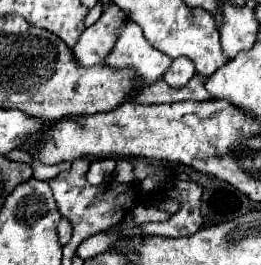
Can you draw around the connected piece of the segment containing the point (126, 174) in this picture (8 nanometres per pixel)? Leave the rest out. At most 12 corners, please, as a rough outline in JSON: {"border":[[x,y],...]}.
{"border":[[128,159],[116,161],[114,179],[132,181],[132,165]]}

